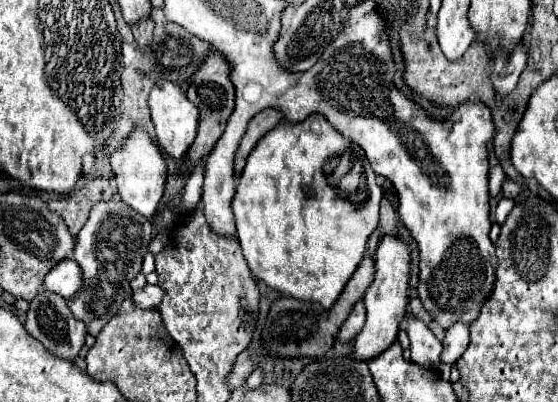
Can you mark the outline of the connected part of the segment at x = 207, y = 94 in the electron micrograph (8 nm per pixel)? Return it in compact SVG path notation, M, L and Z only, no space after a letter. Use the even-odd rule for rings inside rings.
M216 49L210 51L210 57L206 57L206 61L202 63L202 69L198 69L198 73L194 73L194 81L190 81L190 85L186 89L186 97L200 107L198 135L186 155L186 161L198 163L210 155L214 143L220 139L220 135L226 127L228 117L234 111L234 85L230 81L230 63L226 61L226 57L222 57L222 53L216 53Z

